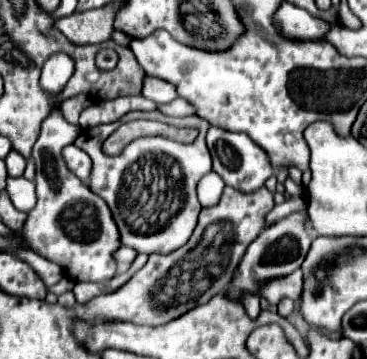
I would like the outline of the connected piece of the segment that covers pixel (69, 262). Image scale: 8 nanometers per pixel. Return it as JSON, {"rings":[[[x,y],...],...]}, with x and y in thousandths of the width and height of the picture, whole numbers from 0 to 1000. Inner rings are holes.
{"rings":[[[147,304],[114,343],[109,382],[87,421],[98,448],[104,565],[76,593],[60,655],[87,677],[104,710],[158,733],[191,777],[278,788],[316,760],[311,705],[327,688],[327,649],[289,560],[278,560],[278,549],[251,538],[234,510],[202,493],[169,443],[169,415],[196,398],[213,370],[218,354],[191,348],[158,304]]]}

